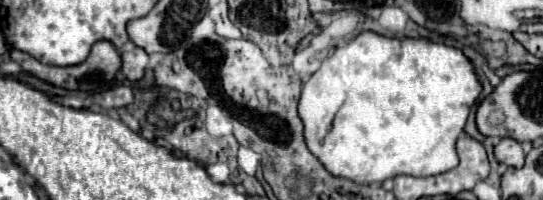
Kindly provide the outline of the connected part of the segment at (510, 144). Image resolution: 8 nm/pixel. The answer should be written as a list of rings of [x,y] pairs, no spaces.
[[[501,138],[501,142],[495,146],[495,158],[501,164],[513,166],[513,168],[521,168],[525,164],[525,152],[521,144],[513,138]]]

